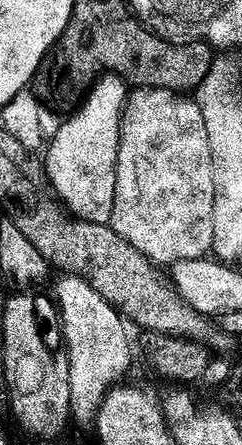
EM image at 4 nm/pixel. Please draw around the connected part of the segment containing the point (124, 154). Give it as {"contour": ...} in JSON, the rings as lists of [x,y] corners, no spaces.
{"contour":[[[138,88],[129,95],[124,105],[124,119],[120,133],[120,153],[116,163],[116,197],[110,227],[120,235],[134,250],[138,250],[152,261],[153,265],[171,266],[187,260],[203,260],[212,252],[214,242],[214,202],[216,201],[216,187],[214,186],[214,158],[210,150],[210,134],[206,130],[206,118],[202,114],[199,103],[190,100],[187,95],[170,92],[166,89]]]}

